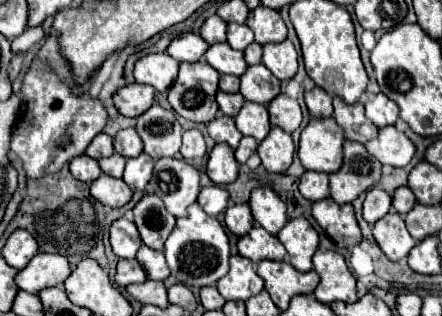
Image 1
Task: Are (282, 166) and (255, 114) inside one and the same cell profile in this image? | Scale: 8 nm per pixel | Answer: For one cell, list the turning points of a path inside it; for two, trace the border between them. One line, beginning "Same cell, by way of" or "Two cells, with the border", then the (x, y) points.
Two cells, with the border (258, 142), (263, 141), (263, 139), (267, 137), (272, 126)

